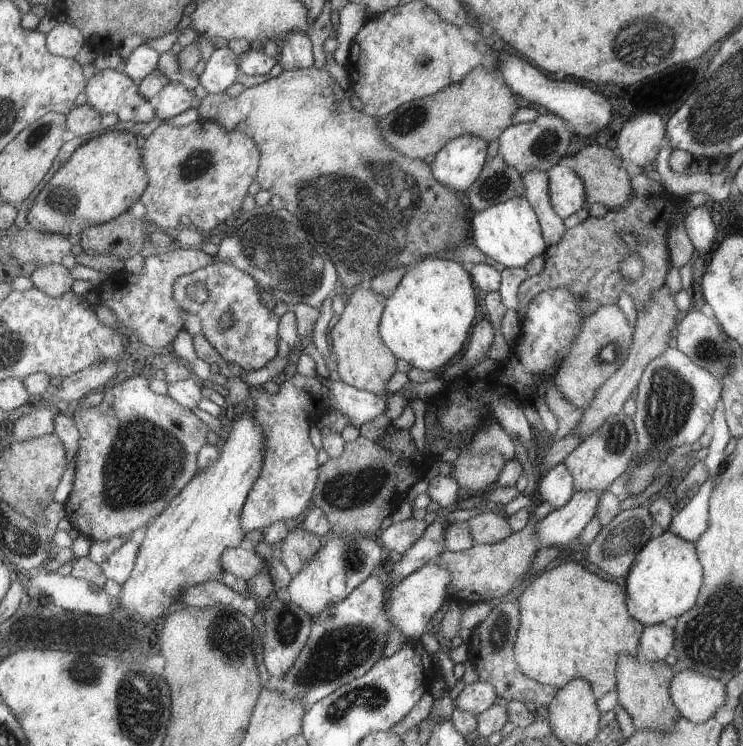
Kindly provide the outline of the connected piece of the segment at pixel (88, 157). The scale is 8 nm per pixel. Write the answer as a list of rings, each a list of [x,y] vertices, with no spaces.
[[[125,130],[97,134],[81,144],[73,158],[43,186],[27,212],[27,226],[43,234],[81,234],[87,226],[107,224],[129,212],[131,206],[141,202],[147,186],[149,176],[143,164],[143,148],[137,144],[137,134]]]

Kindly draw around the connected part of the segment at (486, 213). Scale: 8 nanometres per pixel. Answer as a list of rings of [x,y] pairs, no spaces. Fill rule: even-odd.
[[[515,196],[503,204],[489,206],[487,210],[479,210],[473,220],[473,238],[471,242],[493,262],[505,266],[505,268],[525,268],[529,266],[535,256],[545,256],[549,250],[547,240],[543,238],[543,228],[539,222],[539,216],[535,214],[535,208],[525,196]]]

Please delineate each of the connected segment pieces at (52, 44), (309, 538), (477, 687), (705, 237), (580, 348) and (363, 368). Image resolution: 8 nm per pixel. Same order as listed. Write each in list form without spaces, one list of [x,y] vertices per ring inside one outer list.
[[[57,24],[47,34],[47,50],[57,58],[75,58],[83,46],[87,46],[87,38],[75,26]]]
[[[297,526],[289,530],[289,534],[283,538],[283,544],[281,544],[281,560],[291,572],[291,576],[303,570],[303,566],[317,554],[321,544],[323,544],[321,538],[307,532],[305,528]]]
[[[475,682],[471,686],[467,686],[457,702],[455,702],[455,708],[459,710],[467,710],[467,712],[475,712],[477,716],[481,716],[483,712],[487,712],[489,708],[495,706],[495,700],[499,698],[497,694],[497,688],[491,684],[491,682]]]
[[[711,206],[691,208],[683,220],[685,236],[695,252],[695,256],[709,254],[711,246],[715,246],[715,226],[711,222]]]
[[[619,306],[599,308],[595,314],[585,318],[569,354],[563,358],[563,362],[559,364],[559,372],[553,378],[555,390],[563,396],[563,400],[581,410],[589,408],[589,404],[593,404],[597,388],[605,386],[611,376],[615,376],[615,372],[619,372],[619,368],[623,368],[623,364],[627,362],[633,332],[635,328],[629,324]]]
[[[367,284],[359,286],[347,300],[345,312],[337,326],[331,328],[333,354],[337,358],[337,372],[341,382],[357,390],[367,390],[375,394],[385,394],[387,380],[397,374],[397,356],[387,348],[381,336],[381,324],[387,308],[387,298],[379,292],[373,292]]]

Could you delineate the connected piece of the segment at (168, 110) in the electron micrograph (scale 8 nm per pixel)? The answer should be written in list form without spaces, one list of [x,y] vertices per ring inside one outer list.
[[[173,78],[171,84],[167,84],[159,94],[157,94],[157,104],[155,104],[155,116],[163,122],[171,120],[173,116],[191,110],[191,96],[193,92],[185,88],[181,78]]]

